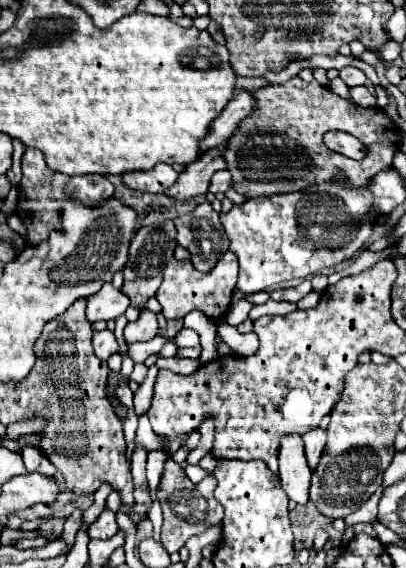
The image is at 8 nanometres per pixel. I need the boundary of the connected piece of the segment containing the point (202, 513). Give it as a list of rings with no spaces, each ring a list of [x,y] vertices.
[[[169,455],[165,463],[165,473],[161,477],[161,489],[157,495],[161,497],[161,507],[163,507],[163,527],[161,527],[161,543],[167,551],[179,551],[189,537],[195,537],[203,533],[205,529],[219,525],[223,519],[223,507],[221,503],[213,497],[217,483],[213,475],[207,475],[199,485],[193,485],[189,477],[181,471],[181,467],[173,461]]]

